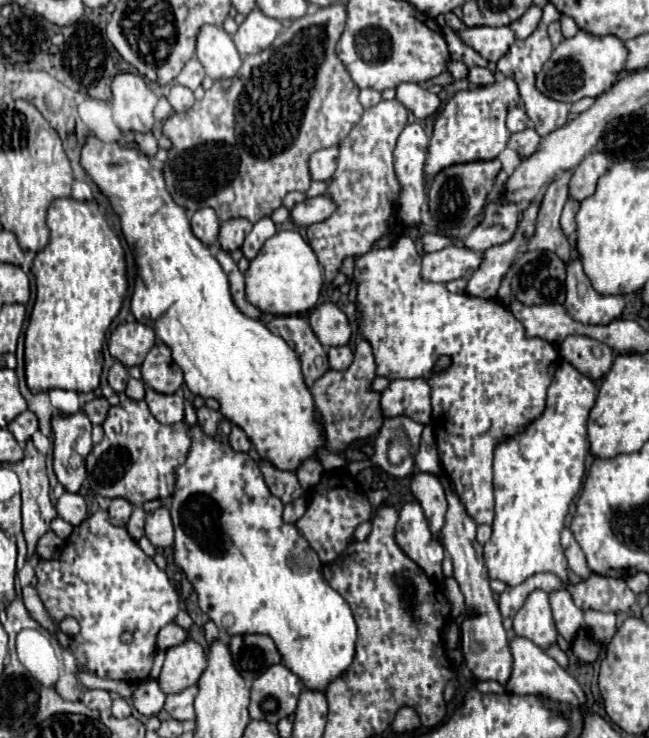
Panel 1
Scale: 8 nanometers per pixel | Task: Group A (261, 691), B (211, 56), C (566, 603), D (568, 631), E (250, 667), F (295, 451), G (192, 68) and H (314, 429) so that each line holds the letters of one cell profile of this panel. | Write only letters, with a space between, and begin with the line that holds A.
A
B
C D
E
F H
G

